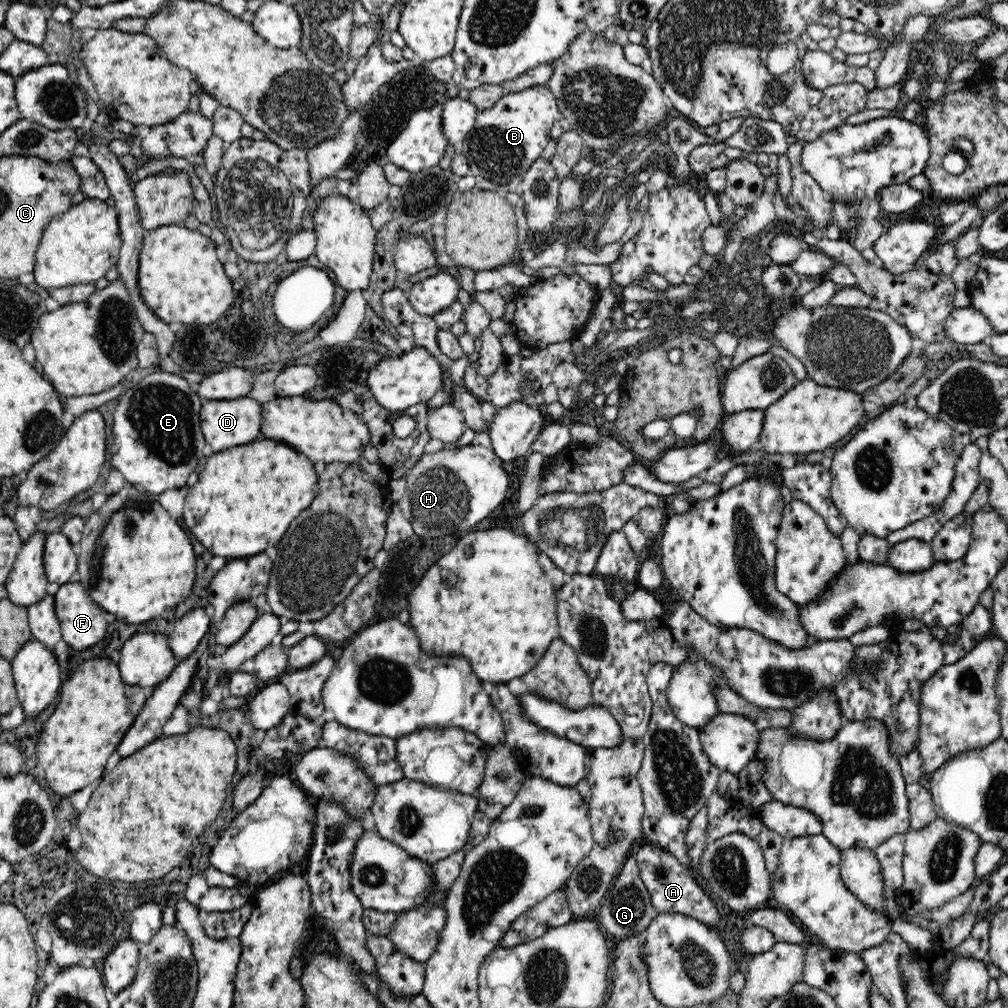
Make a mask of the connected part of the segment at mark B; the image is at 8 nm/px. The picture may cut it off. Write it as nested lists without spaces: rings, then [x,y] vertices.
[[[546,85],[532,86],[519,92],[506,93],[496,104],[479,111],[475,125],[459,146],[460,152],[466,156],[470,173],[477,180],[486,178],[494,184],[510,185],[522,179],[525,172],[540,159],[544,148],[551,139],[551,128],[563,114],[558,108],[556,98]]]

